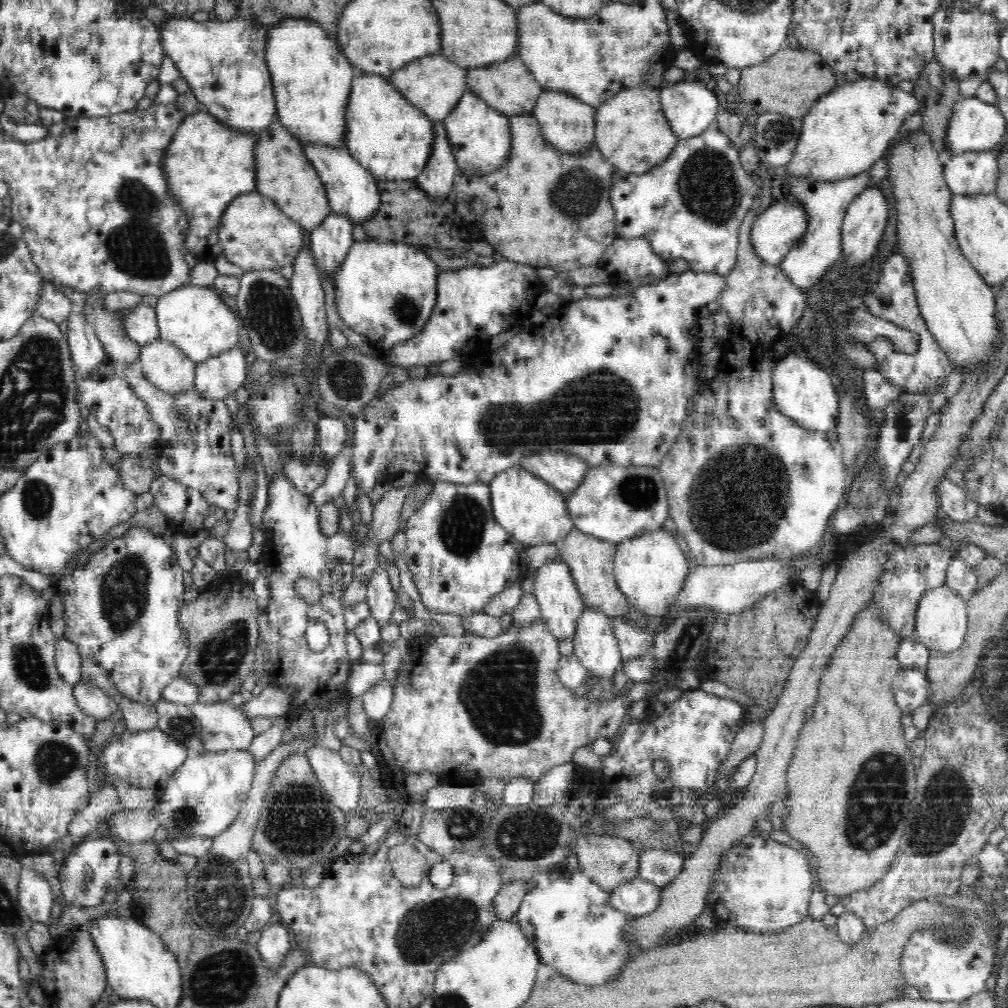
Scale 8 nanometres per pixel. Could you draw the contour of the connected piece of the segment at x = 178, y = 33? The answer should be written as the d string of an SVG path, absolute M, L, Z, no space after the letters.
M212 16L204 22L196 22L192 18L170 17L168 22L159 26L159 33L164 54L171 58L176 68L180 70L181 77L188 82L189 88L204 111L242 131L254 131L260 134L263 129L270 126L277 114L275 89L265 53L270 38L270 26L244 17L220 21Z

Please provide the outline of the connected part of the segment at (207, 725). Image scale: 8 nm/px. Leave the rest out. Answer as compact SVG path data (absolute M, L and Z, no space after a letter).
M228 701L216 704L194 703L191 712L200 720L204 752L248 748L254 736L248 718L239 706Z

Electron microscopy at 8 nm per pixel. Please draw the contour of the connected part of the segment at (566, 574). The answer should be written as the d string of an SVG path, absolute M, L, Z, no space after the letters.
M562 557L547 562L537 568L534 575L534 593L540 607L540 619L545 623L548 630L557 640L561 638L574 638L578 628L578 622L587 606L582 595L577 590L572 573Z

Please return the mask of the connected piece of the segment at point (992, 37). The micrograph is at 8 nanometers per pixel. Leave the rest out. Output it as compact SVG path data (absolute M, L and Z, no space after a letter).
M940 7L930 17L933 24L936 62L949 78L959 82L967 76L984 74L1000 57L999 35L1003 24L991 14L973 8L971 12L957 7Z

